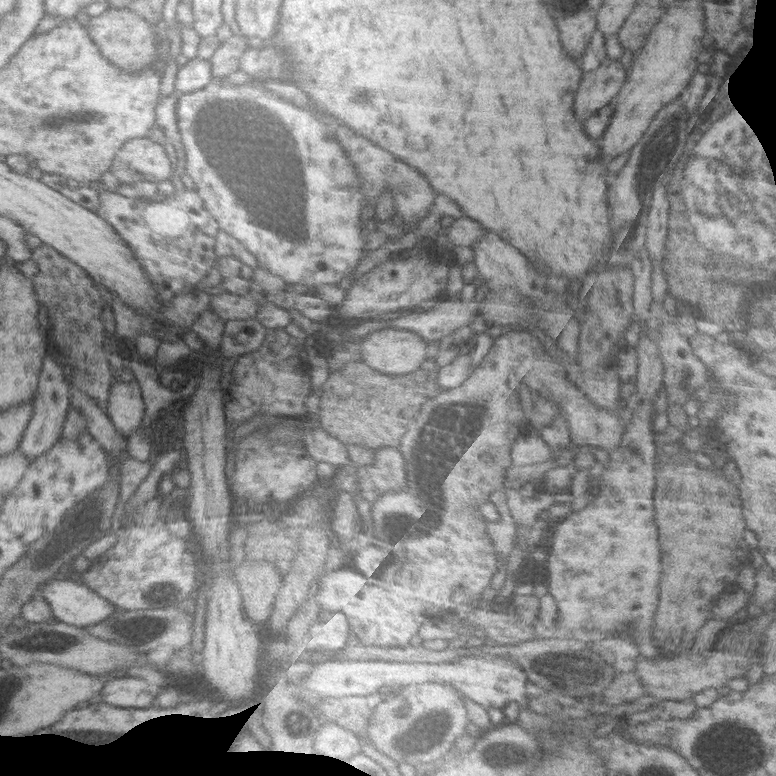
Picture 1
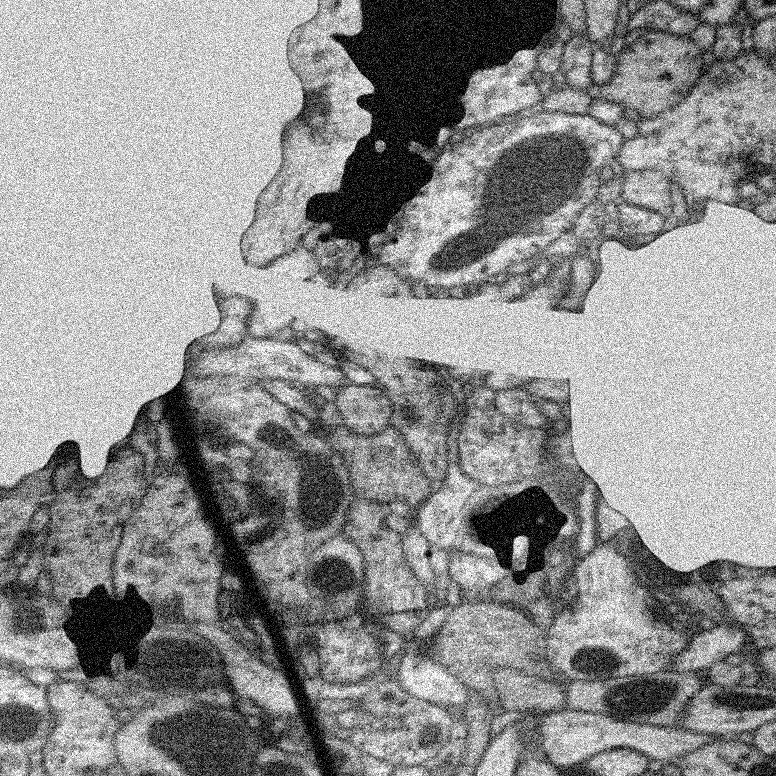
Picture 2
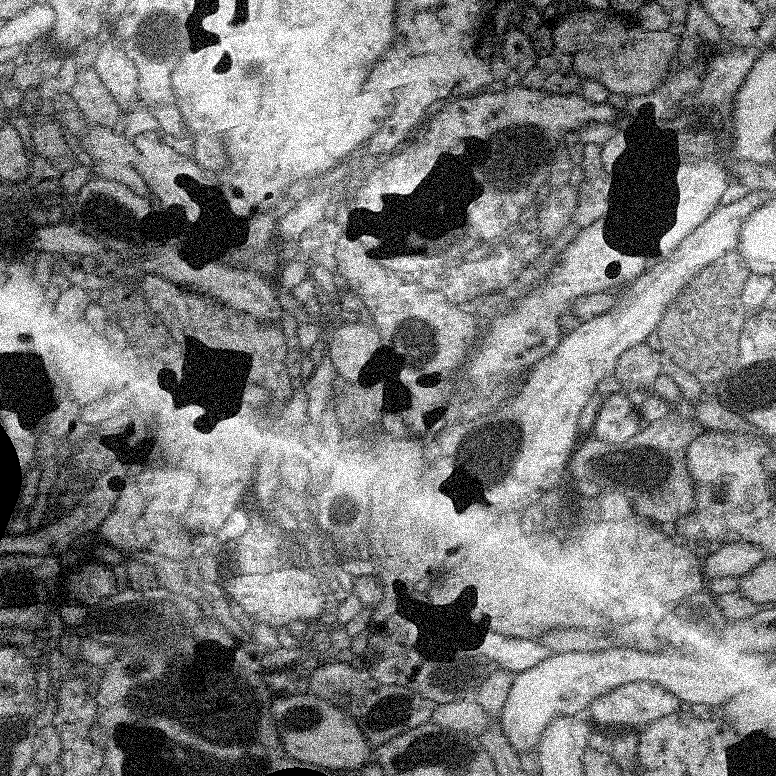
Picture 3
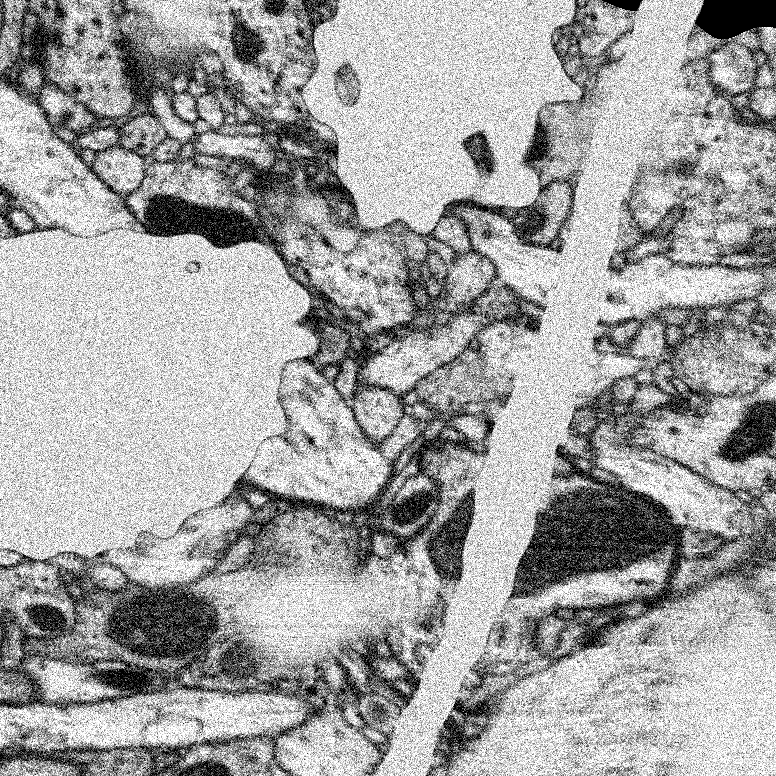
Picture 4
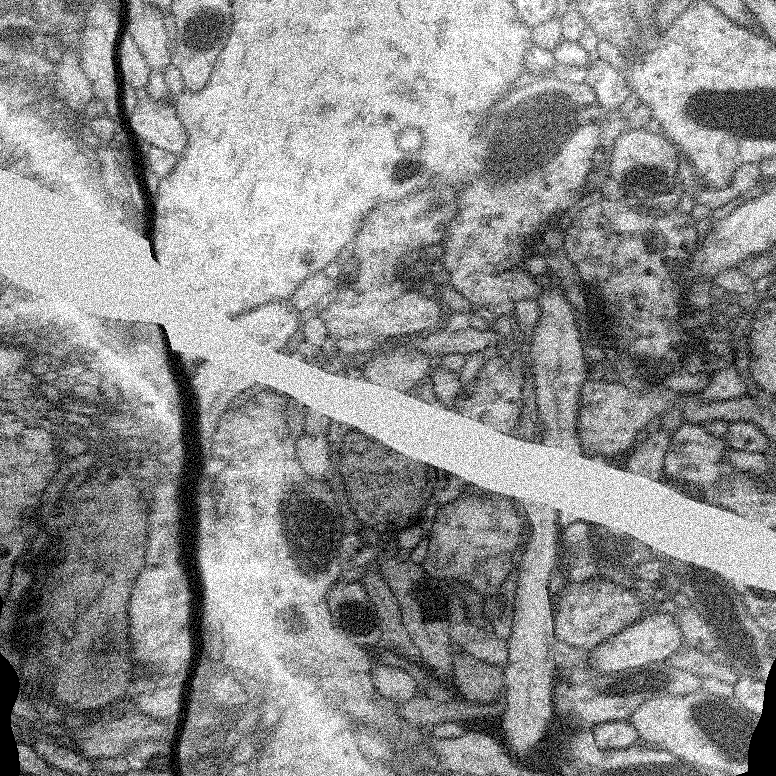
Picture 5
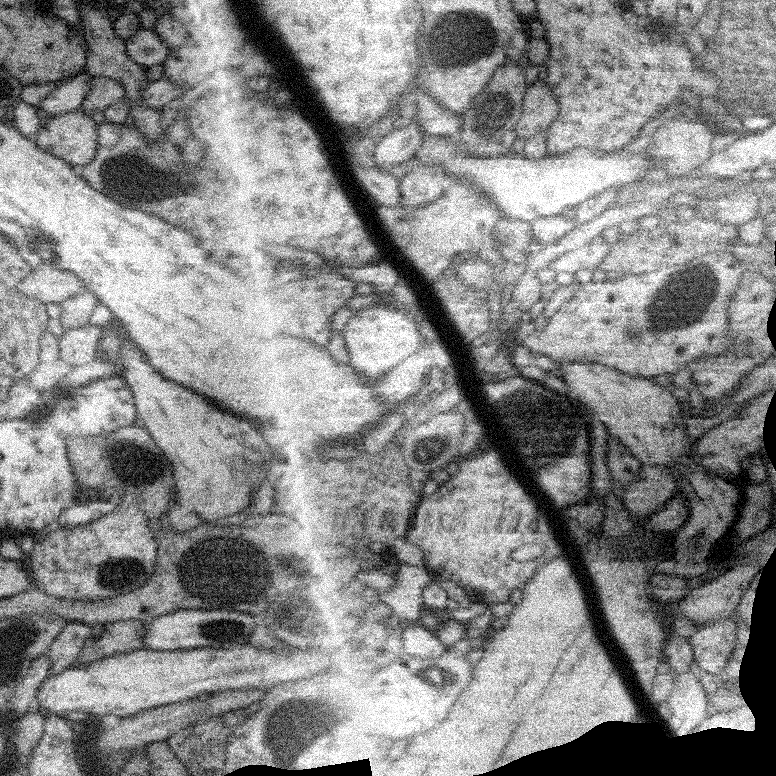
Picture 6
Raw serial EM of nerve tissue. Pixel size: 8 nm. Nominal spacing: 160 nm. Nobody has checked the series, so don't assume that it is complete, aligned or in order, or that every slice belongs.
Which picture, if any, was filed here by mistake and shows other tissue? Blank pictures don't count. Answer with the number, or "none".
none

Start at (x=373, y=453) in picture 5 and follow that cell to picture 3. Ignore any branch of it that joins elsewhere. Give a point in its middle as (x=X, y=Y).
(x=359, y=408)

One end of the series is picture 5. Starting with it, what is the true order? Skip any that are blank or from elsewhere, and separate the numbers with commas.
5, 1, 2, 3, 6, 4

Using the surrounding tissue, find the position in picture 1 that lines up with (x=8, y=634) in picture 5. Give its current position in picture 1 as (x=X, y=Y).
(x=755, y=599)

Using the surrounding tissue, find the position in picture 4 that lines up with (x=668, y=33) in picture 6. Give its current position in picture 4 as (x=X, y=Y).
(x=765, y=155)

